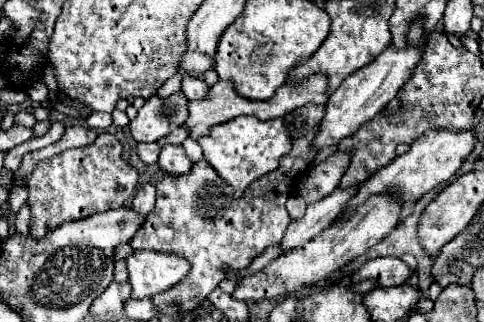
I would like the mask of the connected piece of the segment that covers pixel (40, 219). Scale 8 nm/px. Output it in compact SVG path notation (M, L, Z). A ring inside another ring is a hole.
M102 133L98 139L80 149L66 149L60 155L50 157L48 161L42 161L36 171L26 179L26 185L30 189L30 233L32 237L40 239L46 235L46 231L52 231L64 221L70 219L84 219L88 215L94 215L96 209L108 211L118 209L126 205L136 189L138 183L138 171L130 167L122 157L122 145L120 141L110 135Z

